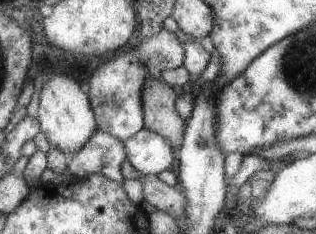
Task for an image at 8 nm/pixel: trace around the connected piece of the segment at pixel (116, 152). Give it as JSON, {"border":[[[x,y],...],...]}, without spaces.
{"border":[[[98,129],[88,145],[80,152],[70,155],[68,172],[77,178],[89,175],[101,175],[116,182],[123,183],[121,165],[126,161],[123,142],[117,137]]]}

